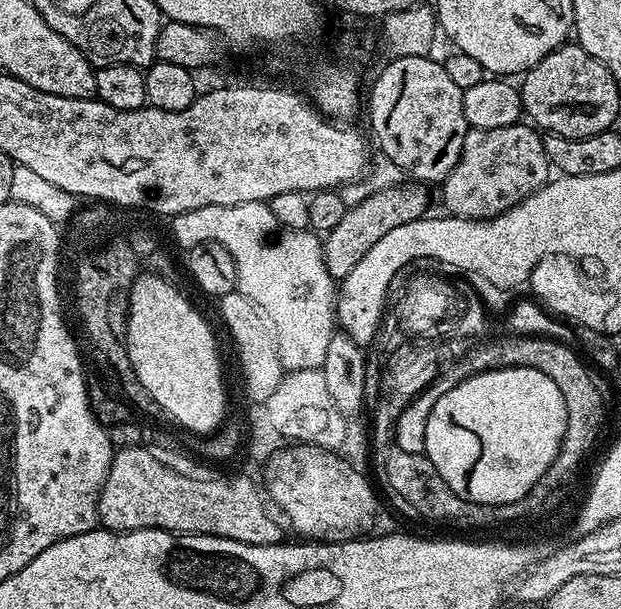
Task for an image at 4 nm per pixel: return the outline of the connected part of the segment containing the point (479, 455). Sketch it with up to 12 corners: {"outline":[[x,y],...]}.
{"outline":[[488,368],[447,388],[425,455],[463,501],[524,500],[563,444],[561,390]]}

